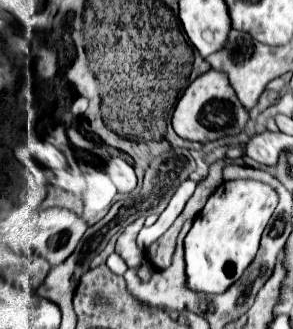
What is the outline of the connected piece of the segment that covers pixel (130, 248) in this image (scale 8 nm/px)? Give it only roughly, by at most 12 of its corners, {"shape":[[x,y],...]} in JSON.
{"shape":[[138,217],[118,237],[115,252],[128,267],[142,263],[136,245],[146,217]]}

